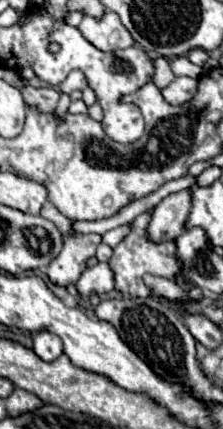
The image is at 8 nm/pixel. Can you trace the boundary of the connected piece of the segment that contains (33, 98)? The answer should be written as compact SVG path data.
M26 85L24 89L20 89L20 93L28 105L36 105L40 111L54 111L58 105L58 99L60 99L58 91L50 89L50 87L48 89L34 89L34 87Z

